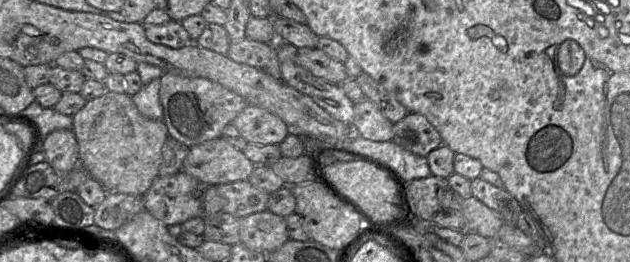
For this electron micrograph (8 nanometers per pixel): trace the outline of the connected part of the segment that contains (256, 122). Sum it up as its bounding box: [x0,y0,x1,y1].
[231,105,290,145]

